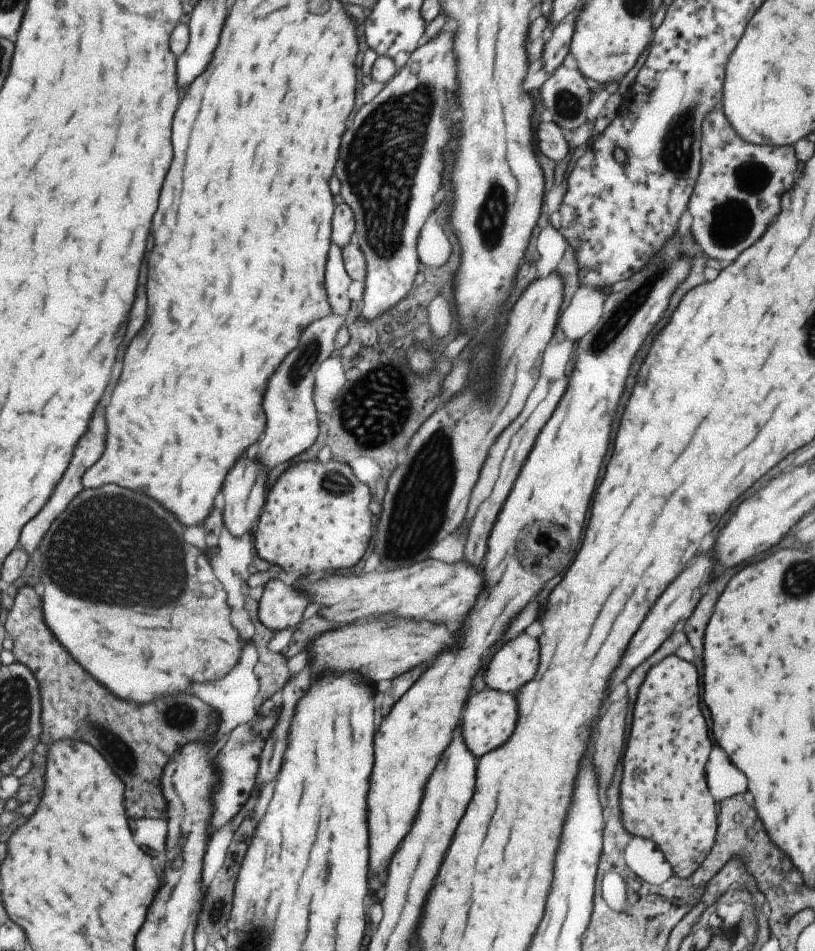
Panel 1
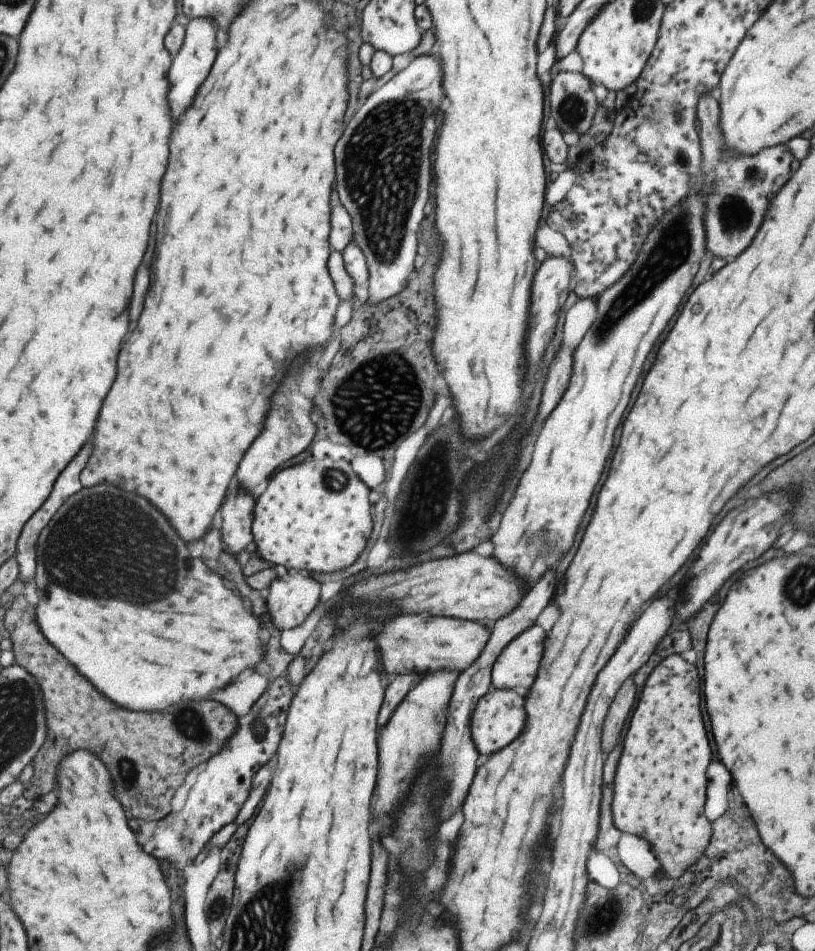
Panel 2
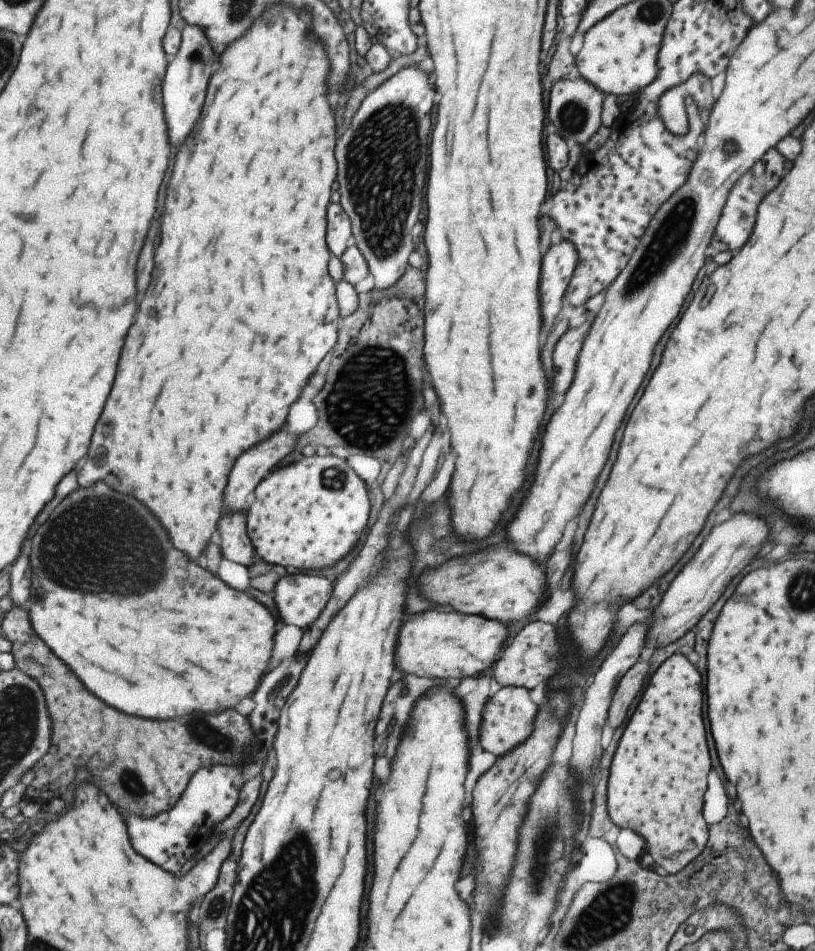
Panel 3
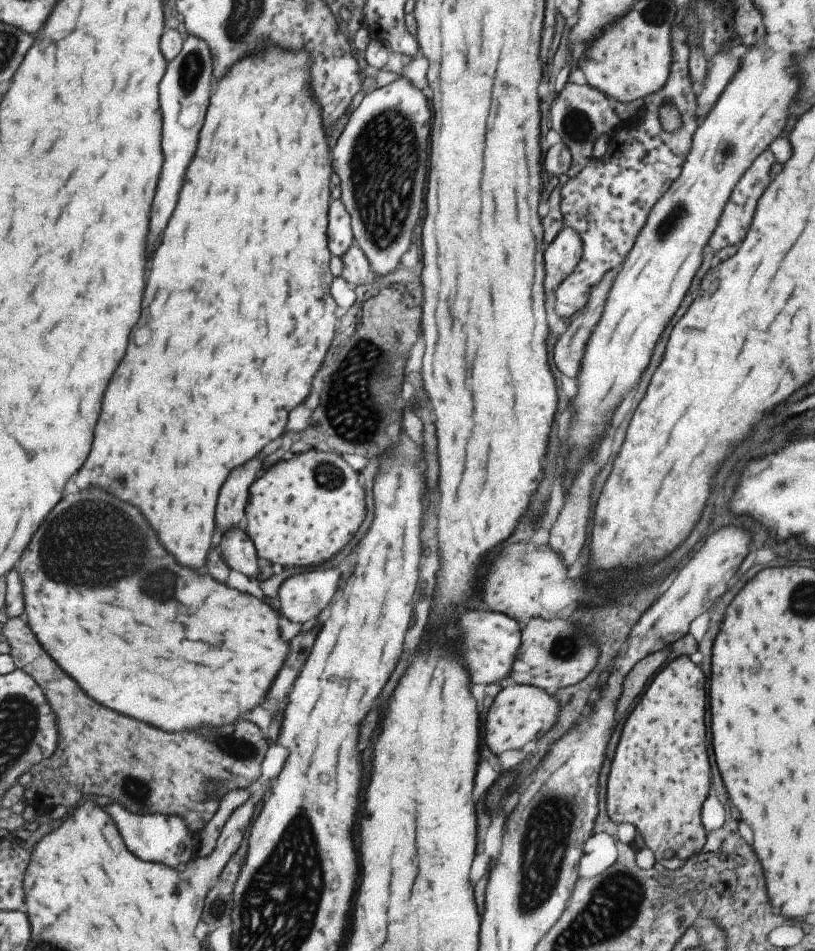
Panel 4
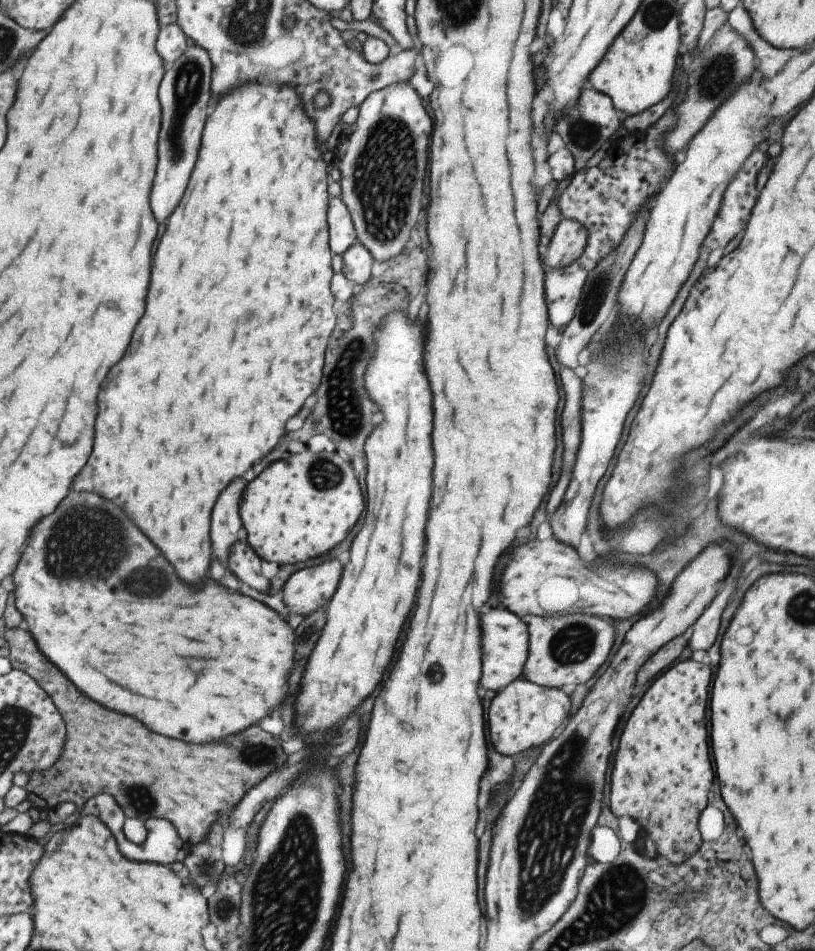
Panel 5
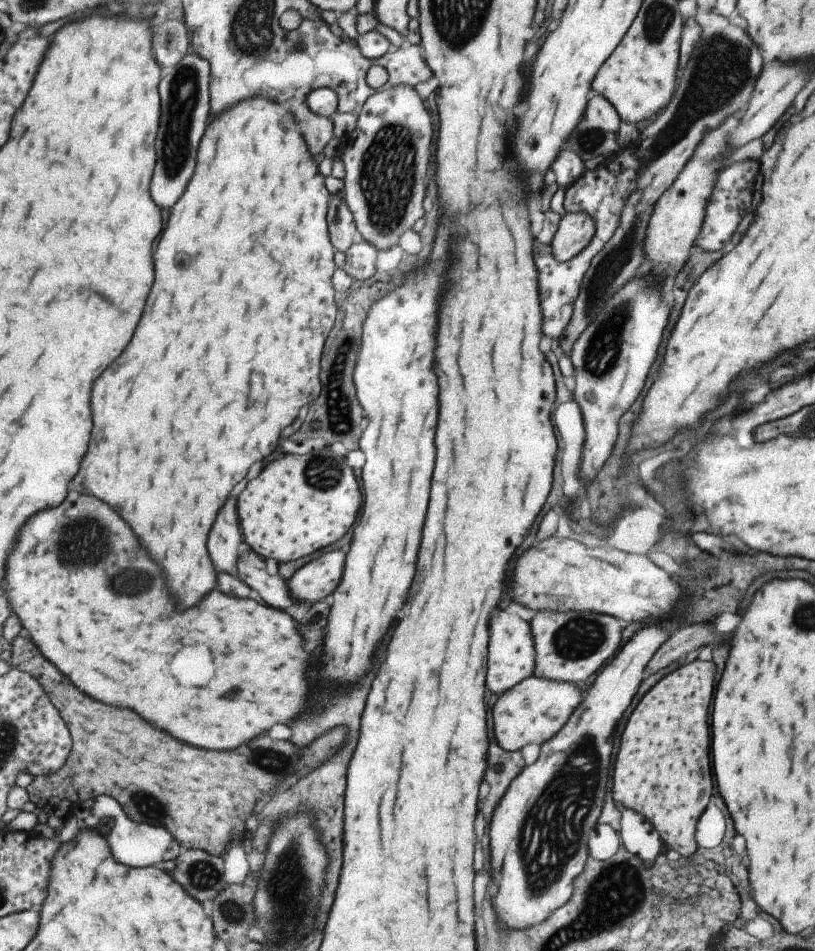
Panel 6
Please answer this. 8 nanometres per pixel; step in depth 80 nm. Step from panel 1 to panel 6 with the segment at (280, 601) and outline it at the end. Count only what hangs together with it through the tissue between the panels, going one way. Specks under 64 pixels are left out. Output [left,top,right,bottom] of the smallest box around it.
[286,550,345,603]

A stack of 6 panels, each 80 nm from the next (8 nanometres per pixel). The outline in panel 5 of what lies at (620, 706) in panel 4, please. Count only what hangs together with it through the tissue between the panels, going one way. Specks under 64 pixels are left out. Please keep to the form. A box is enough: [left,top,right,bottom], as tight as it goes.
[633,635,688,693]

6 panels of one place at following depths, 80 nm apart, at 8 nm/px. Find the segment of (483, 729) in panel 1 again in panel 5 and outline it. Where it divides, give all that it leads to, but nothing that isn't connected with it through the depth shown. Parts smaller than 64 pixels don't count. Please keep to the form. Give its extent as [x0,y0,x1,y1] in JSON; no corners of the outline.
[487,678,569,756]

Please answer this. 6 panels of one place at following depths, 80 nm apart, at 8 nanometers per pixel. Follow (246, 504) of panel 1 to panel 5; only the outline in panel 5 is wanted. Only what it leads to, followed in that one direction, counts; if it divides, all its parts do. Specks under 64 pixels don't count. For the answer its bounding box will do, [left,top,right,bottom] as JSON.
[226,540,270,593]

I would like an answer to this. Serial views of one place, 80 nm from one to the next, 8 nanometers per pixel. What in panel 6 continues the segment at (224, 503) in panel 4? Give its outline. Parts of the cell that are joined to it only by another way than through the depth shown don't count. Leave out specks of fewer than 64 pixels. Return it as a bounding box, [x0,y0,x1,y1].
[207,492,242,574]

